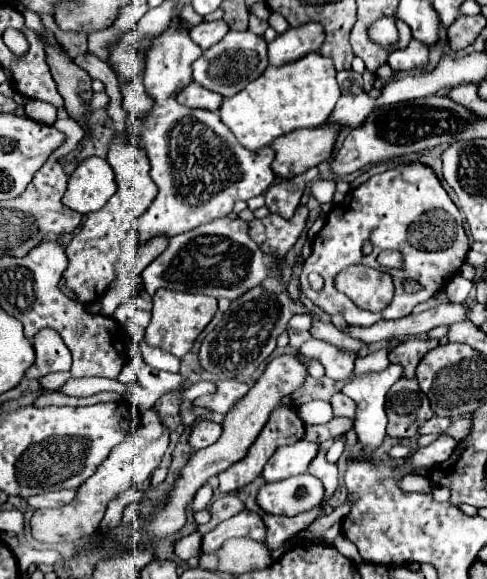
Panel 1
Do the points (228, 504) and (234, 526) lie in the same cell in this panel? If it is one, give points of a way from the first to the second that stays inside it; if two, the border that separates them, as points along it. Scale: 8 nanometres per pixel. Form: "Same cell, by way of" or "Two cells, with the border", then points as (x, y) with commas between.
Two cells, with the border (202, 536), (205, 536), (211, 529), (214, 529), (221, 521), (234, 517), (245, 508)

